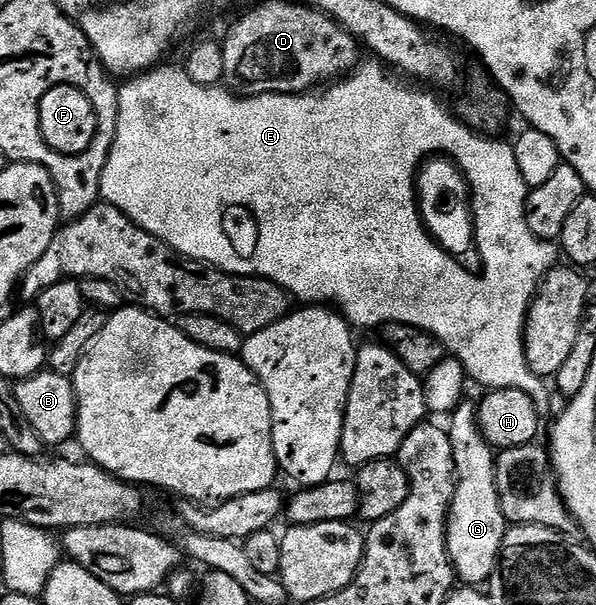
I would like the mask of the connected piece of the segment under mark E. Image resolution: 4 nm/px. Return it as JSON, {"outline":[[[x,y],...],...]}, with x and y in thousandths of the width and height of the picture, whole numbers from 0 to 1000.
{"outline":[[[612,102],[576,134],[545,142],[535,154],[508,157],[404,160],[374,142],[341,144],[319,134],[302,107],[268,107],[233,122],[201,144],[198,213],[181,271],[171,286],[168,327],[211,352],[218,365],[314,428],[331,428],[334,435],[364,441],[381,455],[428,455],[431,461],[451,461],[483,483],[492,496],[507,494],[513,504],[555,504],[597,544],[638,544],[659,534],[700,540],[732,559],[790,631],[794,626],[807,633],[812,643],[847,638],[846,507],[891,507],[906,466],[935,440],[935,403],[896,392],[896,385],[889,385],[889,372],[883,372],[889,311],[869,279],[866,246],[857,235],[844,236],[832,230],[839,226],[800,220],[784,202],[772,198],[770,203],[728,159],[676,144],[668,132],[649,124],[653,119],[636,102],[622,102]]]}

